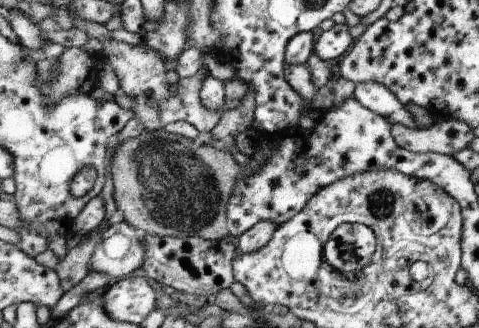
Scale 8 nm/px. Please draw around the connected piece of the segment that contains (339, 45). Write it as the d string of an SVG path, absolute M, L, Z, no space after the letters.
M346 24L331 26L329 30L321 32L319 38L312 45L313 52L321 60L335 60L347 52L352 40L349 36L349 27Z

